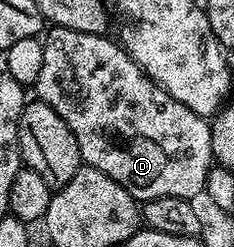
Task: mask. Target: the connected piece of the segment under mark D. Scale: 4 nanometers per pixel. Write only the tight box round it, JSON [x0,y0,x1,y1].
[33,26,213,204]

